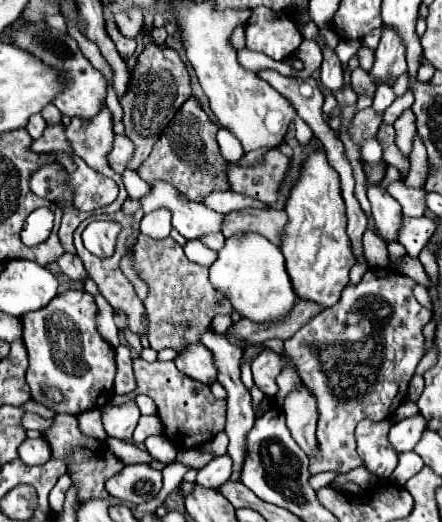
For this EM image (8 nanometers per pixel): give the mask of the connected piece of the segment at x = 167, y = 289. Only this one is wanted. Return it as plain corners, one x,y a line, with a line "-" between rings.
141,234
133,250
133,268
139,278
149,286
149,294
143,304
151,322
149,344
153,350
181,350
187,344
197,344
201,330
207,330
215,314
231,314
229,300
225,300
225,296
217,292
209,282
209,268
191,262
173,238
153,240

